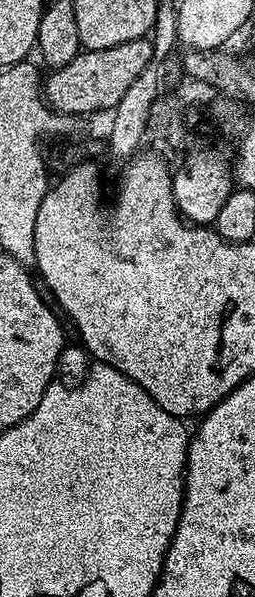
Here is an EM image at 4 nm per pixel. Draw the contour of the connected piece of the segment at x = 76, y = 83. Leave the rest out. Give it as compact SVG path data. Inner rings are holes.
M147 37L126 40L126 44L114 44L114 48L84 50L70 64L51 71L43 79L42 93L49 106L58 114L96 114L99 110L112 112L130 84L137 80L142 70L154 62L152 46Z

